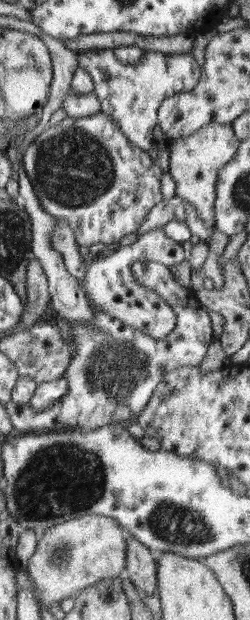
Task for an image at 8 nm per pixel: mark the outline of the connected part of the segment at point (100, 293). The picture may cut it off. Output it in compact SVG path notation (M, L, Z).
M163 228L148 231L141 234L135 242L129 245L119 246L111 255L100 256L86 267L87 279L85 280L84 293L88 303L96 304L104 308L114 318L120 318L122 322L146 332L156 339L162 339L172 333L178 322L178 315L156 291L150 291L148 287L140 286L135 281L134 264L154 261L162 264L177 264L186 260L186 253L182 242L169 237Z

